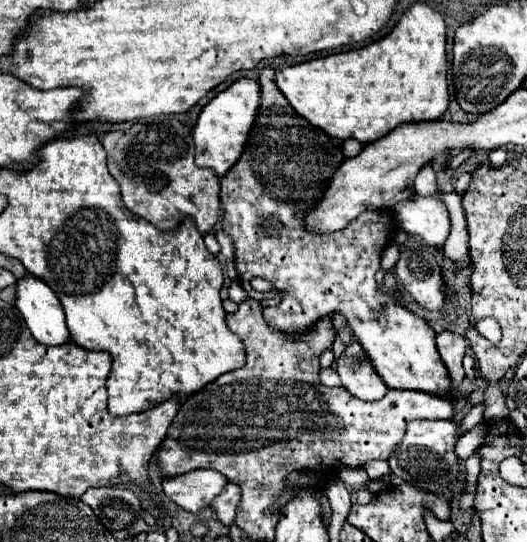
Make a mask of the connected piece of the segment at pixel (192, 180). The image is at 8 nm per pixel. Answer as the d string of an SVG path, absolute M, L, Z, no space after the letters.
M164 115L158 121L150 123L136 123L120 131L106 133L102 141L106 153L108 153L108 169L110 175L118 181L122 189L122 201L124 205L138 217L152 223L156 229L172 231L176 229L186 217L192 217L196 221L196 227L200 233L210 233L212 227L220 219L220 179L212 169L200 169L194 163L194 141L192 133L186 125L176 121L172 115Z

